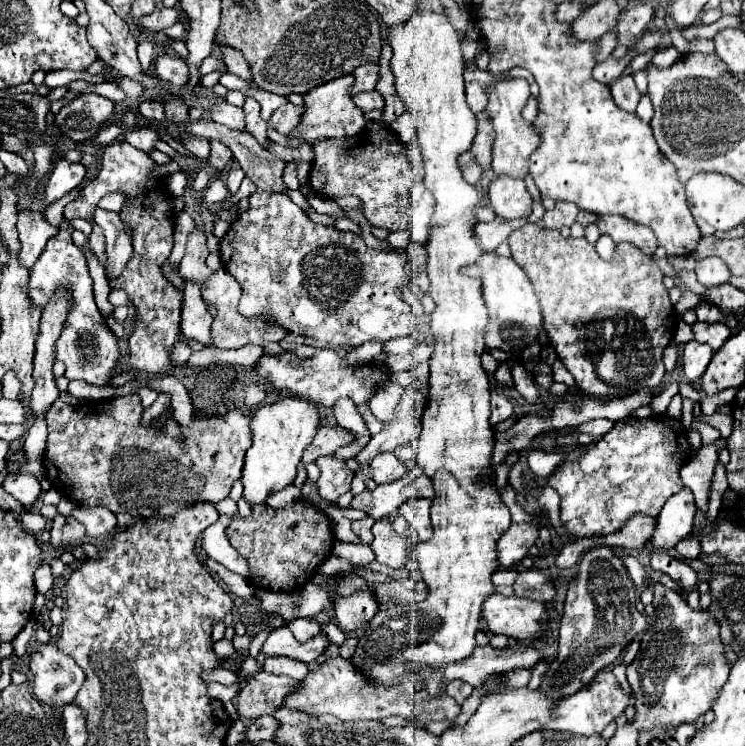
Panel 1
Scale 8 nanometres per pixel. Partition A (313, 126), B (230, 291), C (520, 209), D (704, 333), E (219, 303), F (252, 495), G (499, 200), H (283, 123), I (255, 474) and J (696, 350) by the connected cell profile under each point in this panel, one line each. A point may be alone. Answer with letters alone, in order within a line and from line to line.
A
B E
C G
D
F I
H
J

